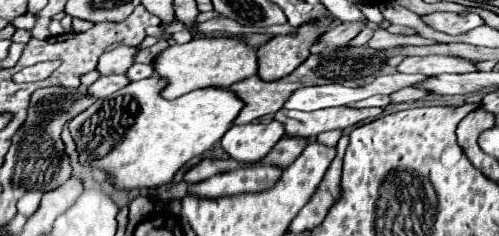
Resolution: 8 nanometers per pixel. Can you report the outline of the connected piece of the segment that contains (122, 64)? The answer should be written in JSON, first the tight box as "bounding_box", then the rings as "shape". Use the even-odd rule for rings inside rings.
{"bounding_box":[98,47,138,75],"shape":[[[116,47],[112,51],[106,51],[98,61],[98,71],[102,75],[114,75],[114,73],[126,73],[128,67],[134,63],[134,55],[138,53],[138,47]]]}

